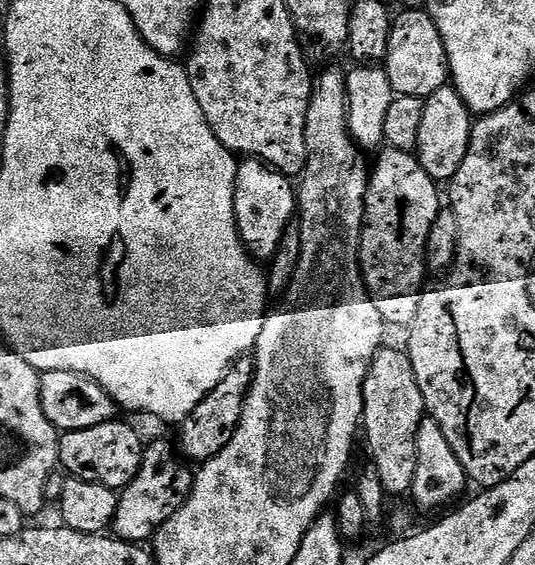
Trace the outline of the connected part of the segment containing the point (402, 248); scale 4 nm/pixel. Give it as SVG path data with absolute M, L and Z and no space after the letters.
M384 148L376 161L373 161L373 196L367 203L367 215L363 226L363 240L359 246L359 260L363 267L363 279L367 282L367 291L371 302L381 311L388 326L410 326L414 321L421 294L424 292L423 280L428 280L427 244L433 223L438 221L441 212L439 206L440 186L424 171L415 153Z

